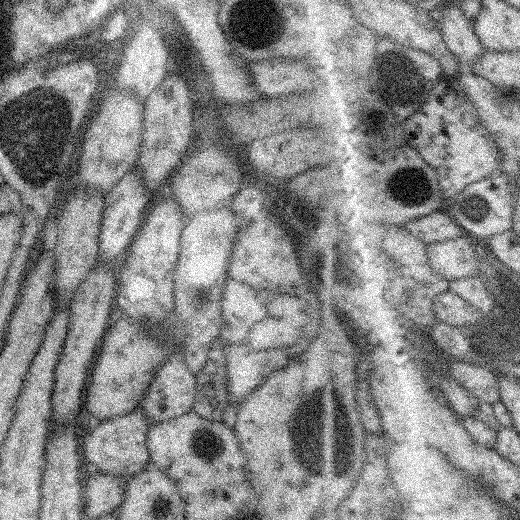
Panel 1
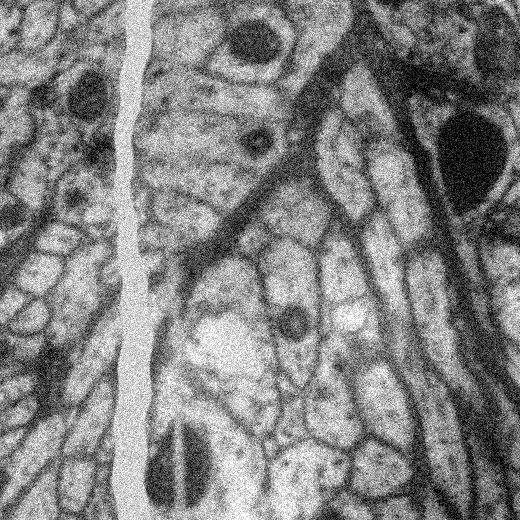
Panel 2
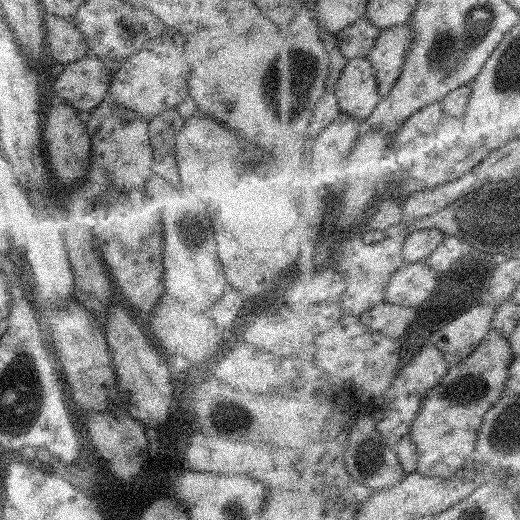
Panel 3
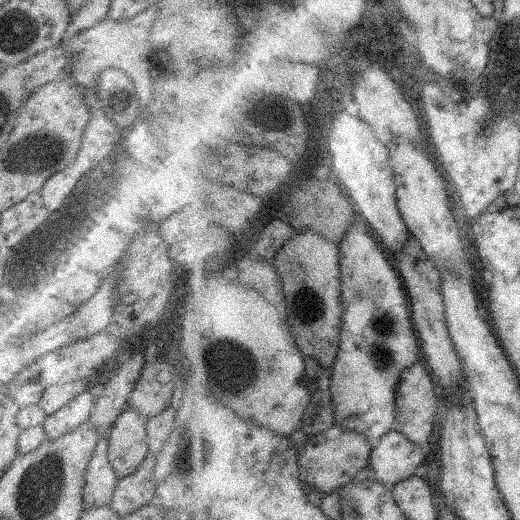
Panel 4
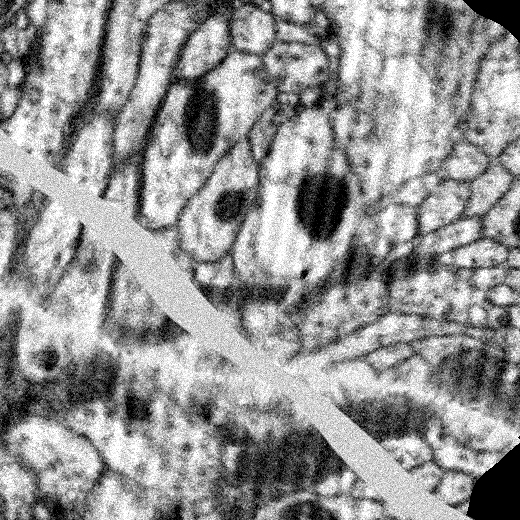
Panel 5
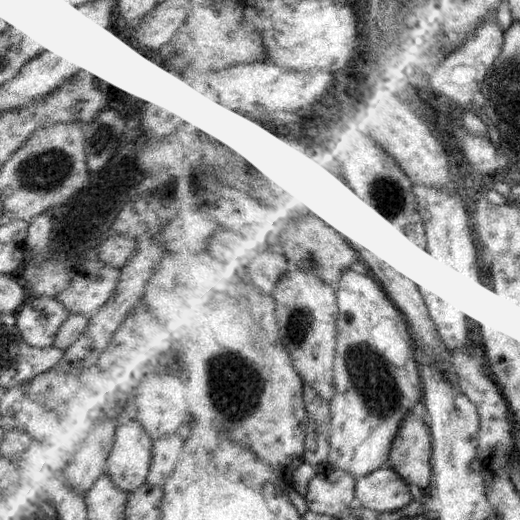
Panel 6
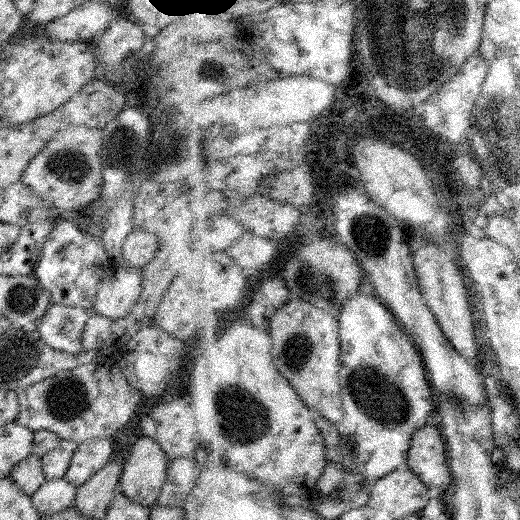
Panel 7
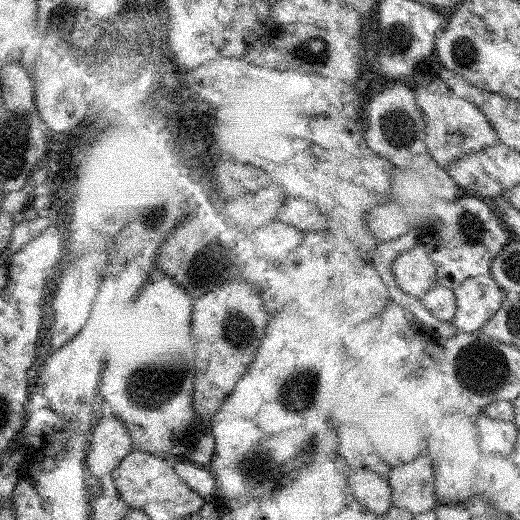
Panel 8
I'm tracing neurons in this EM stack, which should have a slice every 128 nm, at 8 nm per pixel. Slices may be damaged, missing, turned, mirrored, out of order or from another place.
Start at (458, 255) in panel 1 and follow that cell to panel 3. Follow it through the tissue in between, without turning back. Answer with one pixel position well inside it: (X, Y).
(412, 281)

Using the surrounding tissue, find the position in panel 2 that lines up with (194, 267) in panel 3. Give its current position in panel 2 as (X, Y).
(285, 290)

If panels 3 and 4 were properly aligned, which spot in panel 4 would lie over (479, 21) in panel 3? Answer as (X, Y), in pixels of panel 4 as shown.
(2, 517)

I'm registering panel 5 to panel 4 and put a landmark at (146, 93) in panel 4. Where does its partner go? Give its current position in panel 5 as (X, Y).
(201, 503)

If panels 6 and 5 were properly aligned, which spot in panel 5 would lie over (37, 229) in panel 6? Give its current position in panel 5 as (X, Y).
(346, 483)

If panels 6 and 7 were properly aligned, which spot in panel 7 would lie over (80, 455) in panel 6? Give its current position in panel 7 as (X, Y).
(103, 472)

